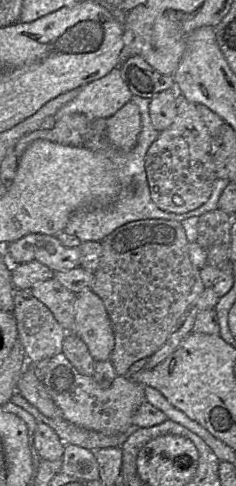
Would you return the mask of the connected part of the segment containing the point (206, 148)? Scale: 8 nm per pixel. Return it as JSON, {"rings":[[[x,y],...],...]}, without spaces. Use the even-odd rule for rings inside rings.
{"rings":[[[177,94],[173,123],[158,134],[145,156],[145,171],[153,203],[161,210],[183,214],[209,199],[216,179],[213,139],[200,118],[197,105]]]}

